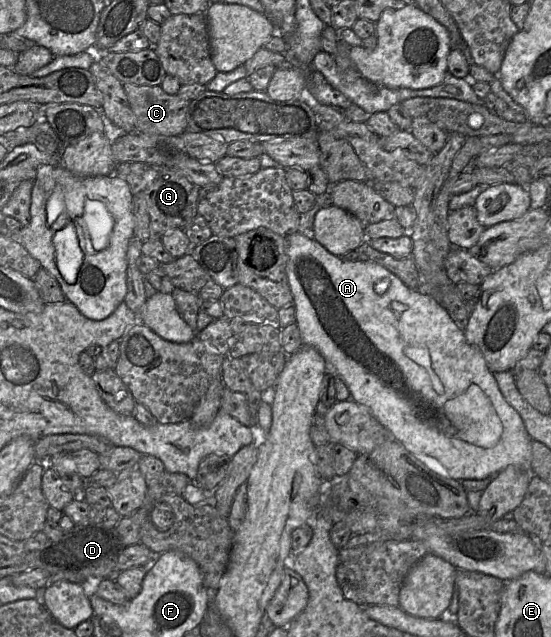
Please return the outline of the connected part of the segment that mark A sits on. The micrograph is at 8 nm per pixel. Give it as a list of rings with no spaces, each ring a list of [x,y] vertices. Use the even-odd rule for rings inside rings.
[[[293,233],[286,237],[286,274],[293,295],[296,310],[296,323],[299,327],[303,345],[315,348],[326,362],[333,366],[337,376],[348,386],[351,399],[366,406],[375,418],[400,442],[409,452],[437,474],[458,481],[466,479],[485,479],[499,474],[509,466],[532,471],[532,439],[529,436],[518,412],[504,399],[493,373],[487,366],[482,353],[469,344],[463,331],[455,324],[446,310],[433,298],[408,288],[397,276],[386,268],[373,262],[346,261],[331,254],[315,239]],[[399,302],[405,306],[403,312],[391,308],[392,303]]]

